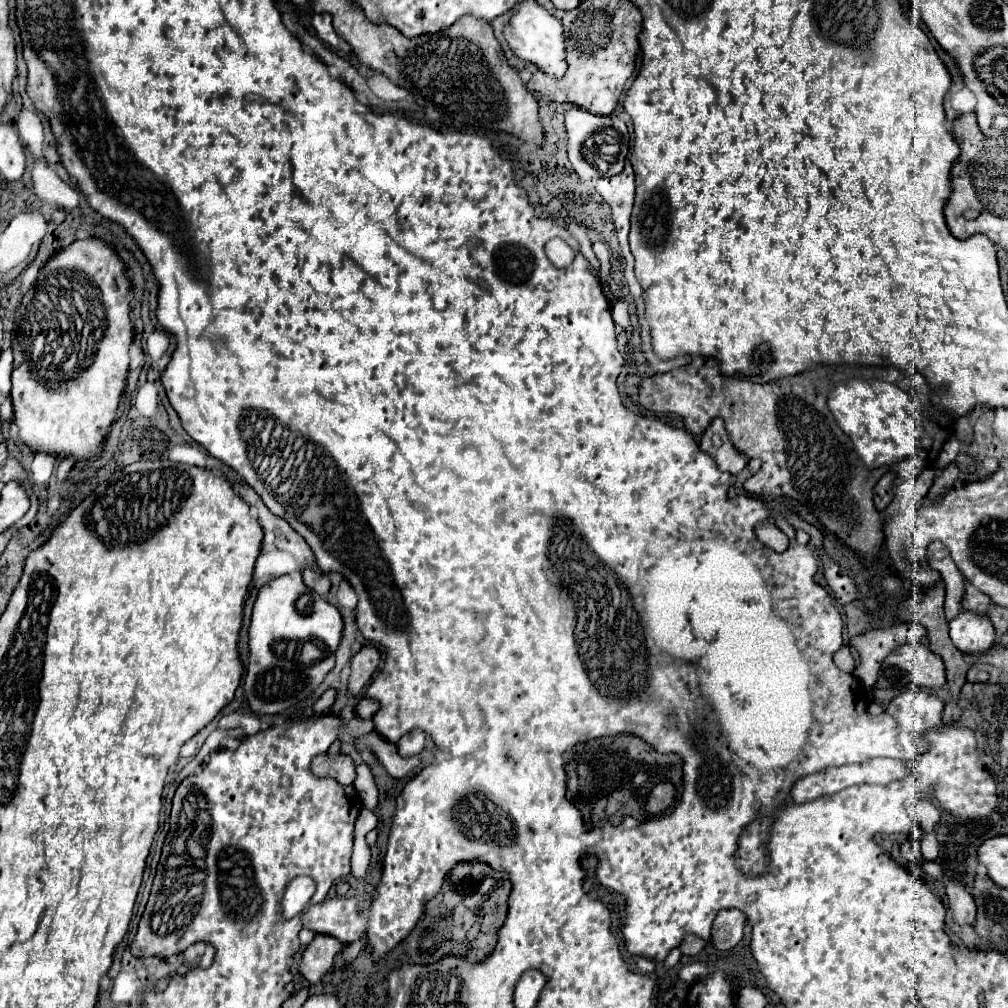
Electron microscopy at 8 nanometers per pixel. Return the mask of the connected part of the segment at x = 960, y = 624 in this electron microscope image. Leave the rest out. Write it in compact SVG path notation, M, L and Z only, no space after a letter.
M961 610L949 624L953 644L963 652L983 652L995 644L995 628L983 614Z

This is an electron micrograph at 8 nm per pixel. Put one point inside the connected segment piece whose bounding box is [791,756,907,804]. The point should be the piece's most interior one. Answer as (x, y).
(882, 770)

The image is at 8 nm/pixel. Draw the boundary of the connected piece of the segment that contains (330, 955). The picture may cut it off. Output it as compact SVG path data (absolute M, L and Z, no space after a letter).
M323 934L315 936L315 940L303 952L301 966L299 966L301 976L309 984L317 984L321 980L321 976L329 972L329 968L333 966L333 960L335 960L337 952L341 952L341 948L343 948L343 944L331 936L323 936Z

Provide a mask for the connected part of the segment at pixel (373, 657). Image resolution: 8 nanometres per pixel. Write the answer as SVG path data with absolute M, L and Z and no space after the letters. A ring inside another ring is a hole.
M363 646L351 660L351 676L349 676L349 692L359 694L365 684L371 680L379 666L381 654L375 646Z

